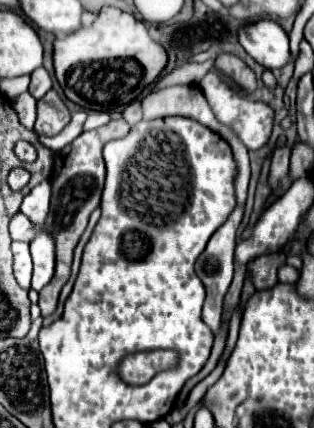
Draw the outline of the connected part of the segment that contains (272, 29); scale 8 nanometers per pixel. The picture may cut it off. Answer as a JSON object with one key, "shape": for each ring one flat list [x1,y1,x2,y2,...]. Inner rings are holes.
{"shape":[[258,20,238,30,242,48,264,68,278,70,290,62,288,34,274,20]]}

